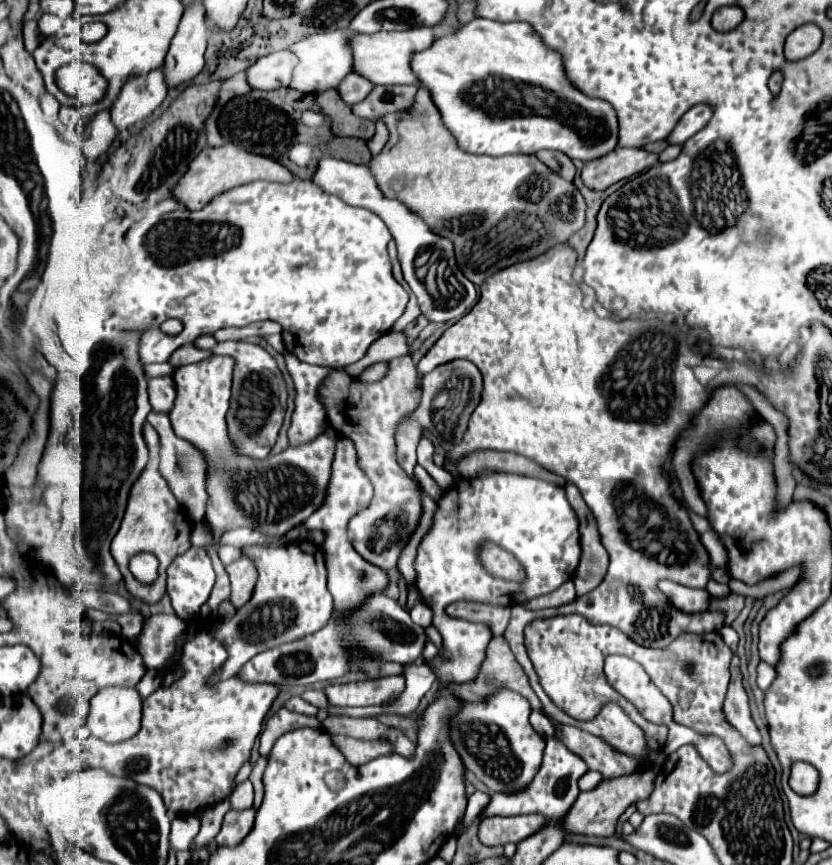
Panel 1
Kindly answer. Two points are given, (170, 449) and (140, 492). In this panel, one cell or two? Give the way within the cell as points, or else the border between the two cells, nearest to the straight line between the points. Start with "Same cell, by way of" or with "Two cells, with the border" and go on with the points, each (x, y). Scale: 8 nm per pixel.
Two cells, with the border (156, 467), (161, 477), (167, 482), (171, 493), (173, 493), (179, 505), (183, 507), (183, 511), (190, 517), (193, 523)

